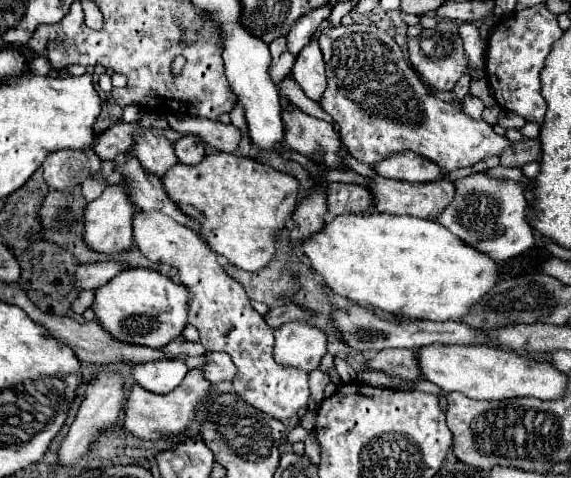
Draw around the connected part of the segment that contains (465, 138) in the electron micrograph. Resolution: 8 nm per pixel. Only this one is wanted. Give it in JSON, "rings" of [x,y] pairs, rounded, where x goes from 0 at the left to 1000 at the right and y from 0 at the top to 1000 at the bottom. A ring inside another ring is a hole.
{"rings":[[[618,50],[618,54],[583,54],[559,75],[559,96],[569,121],[573,146],[573,188],[555,213],[583,251],[594,259],[597,293],[611,310],[615,326],[636,343],[660,343],[695,318],[727,318],[762,343],[769,343],[783,364],[804,351],[828,347],[860,326],[877,326],[895,310],[895,293],[867,280],[863,264],[846,251],[825,251],[814,234],[797,230],[786,213],[755,201],[751,184],[734,167],[709,113],[688,75],[657,50]]]}

